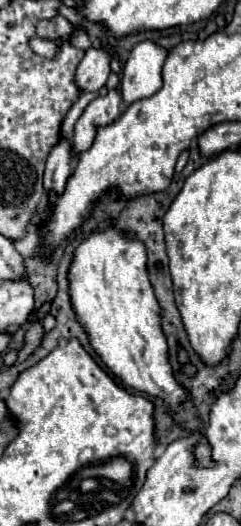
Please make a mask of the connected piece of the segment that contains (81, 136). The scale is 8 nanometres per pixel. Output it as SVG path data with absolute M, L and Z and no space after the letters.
M109 90L103 96L97 96L81 114L81 118L75 124L75 134L71 140L73 152L79 154L81 150L89 148L89 142L93 142L93 134L97 126L107 126L109 122L117 120L121 114L121 92L119 90Z

